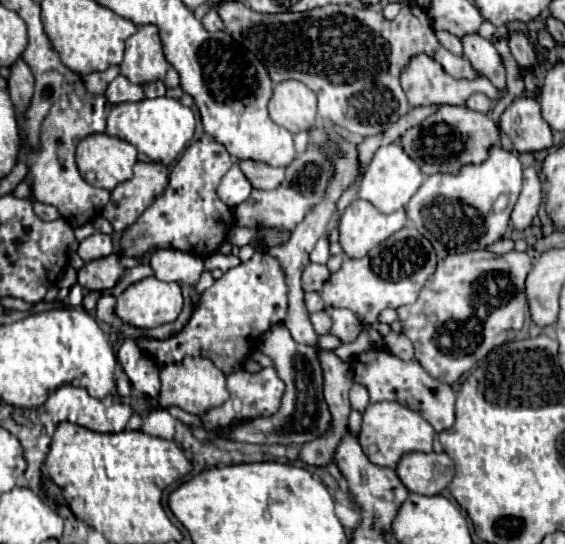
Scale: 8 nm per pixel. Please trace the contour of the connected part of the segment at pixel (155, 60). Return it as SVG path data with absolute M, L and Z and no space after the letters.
M153 24L141 26L129 40L125 40L125 56L121 62L121 74L133 84L147 84L161 80L169 68L157 28Z

